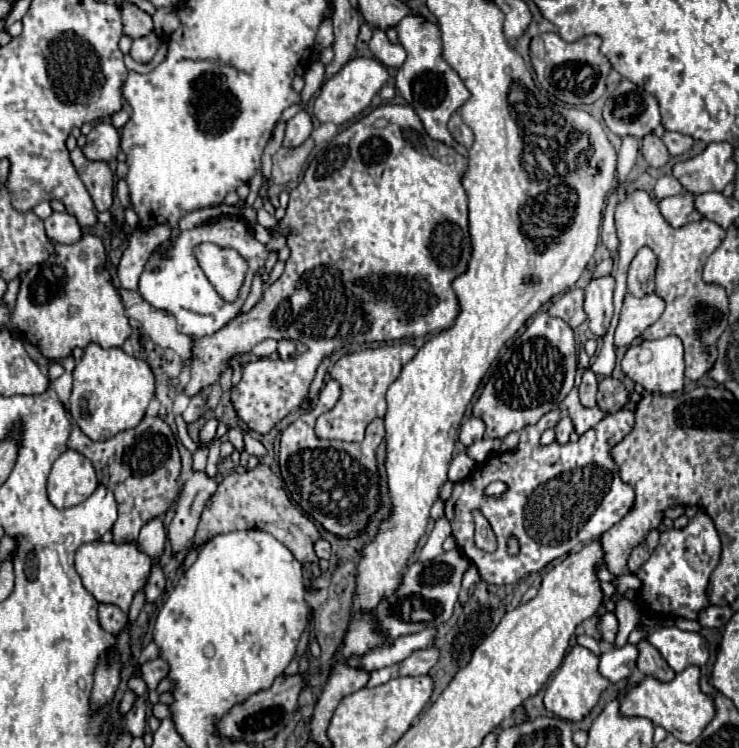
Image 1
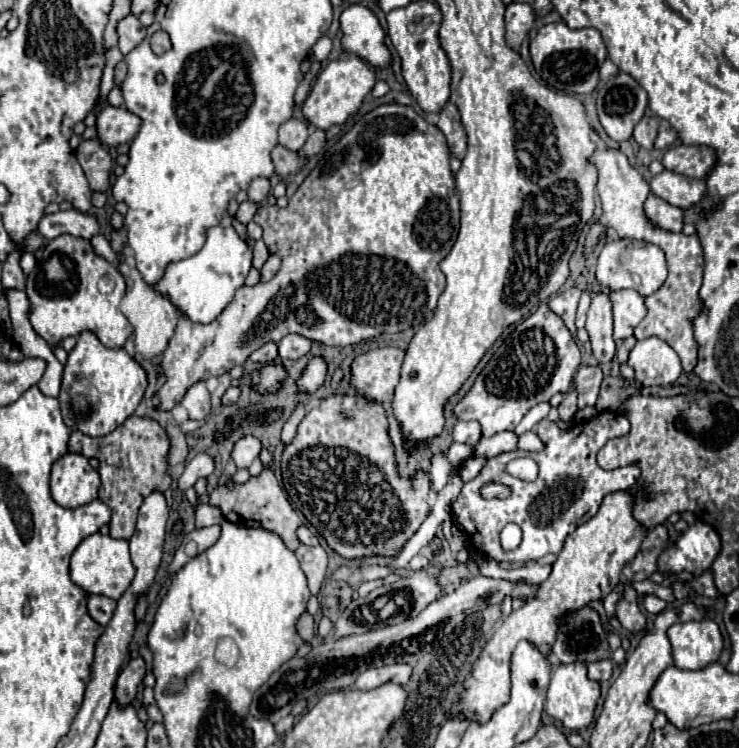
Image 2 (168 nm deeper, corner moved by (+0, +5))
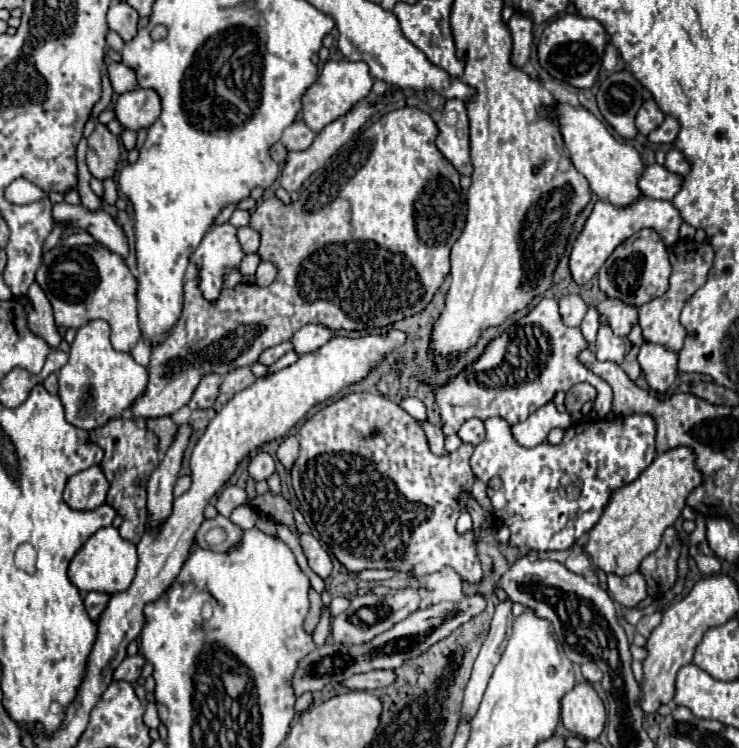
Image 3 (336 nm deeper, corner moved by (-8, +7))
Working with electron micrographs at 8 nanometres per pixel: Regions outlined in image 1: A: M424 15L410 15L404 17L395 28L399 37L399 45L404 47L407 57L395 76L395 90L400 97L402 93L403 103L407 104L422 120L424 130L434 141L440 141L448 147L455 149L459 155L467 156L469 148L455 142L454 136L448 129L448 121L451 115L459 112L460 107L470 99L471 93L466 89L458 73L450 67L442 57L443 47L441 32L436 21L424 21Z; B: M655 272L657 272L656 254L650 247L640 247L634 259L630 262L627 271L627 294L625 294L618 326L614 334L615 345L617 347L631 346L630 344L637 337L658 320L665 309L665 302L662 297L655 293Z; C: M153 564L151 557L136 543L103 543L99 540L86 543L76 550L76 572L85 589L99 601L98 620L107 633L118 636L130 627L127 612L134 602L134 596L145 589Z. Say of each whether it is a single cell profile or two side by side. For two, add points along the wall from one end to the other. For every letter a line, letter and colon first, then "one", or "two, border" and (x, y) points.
A: one
B: two, border (627, 292), (629, 291), (635, 296), (654, 292)
C: two, border (99, 604), (101, 602), (115, 604), (126, 612)

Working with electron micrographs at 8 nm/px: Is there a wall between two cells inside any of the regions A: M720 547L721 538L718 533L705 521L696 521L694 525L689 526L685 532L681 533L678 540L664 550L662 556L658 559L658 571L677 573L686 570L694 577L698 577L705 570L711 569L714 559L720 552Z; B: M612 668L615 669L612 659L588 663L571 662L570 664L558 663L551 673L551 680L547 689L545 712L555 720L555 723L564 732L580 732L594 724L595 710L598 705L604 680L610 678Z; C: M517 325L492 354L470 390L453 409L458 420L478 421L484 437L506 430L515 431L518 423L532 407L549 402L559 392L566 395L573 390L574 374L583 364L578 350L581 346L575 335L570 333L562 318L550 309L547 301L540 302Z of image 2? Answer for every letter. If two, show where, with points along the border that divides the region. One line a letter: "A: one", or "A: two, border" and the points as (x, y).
A: one
B: two, border (587, 665), (585, 667), (586, 675), (590, 679), (603, 684)
C: one

